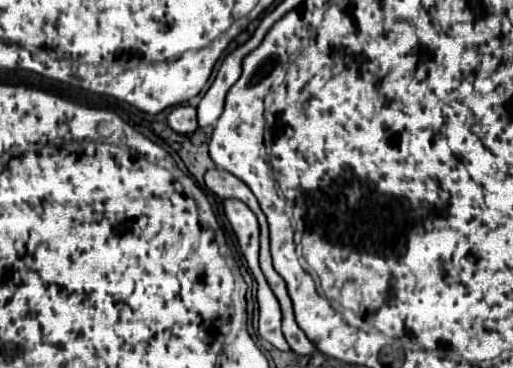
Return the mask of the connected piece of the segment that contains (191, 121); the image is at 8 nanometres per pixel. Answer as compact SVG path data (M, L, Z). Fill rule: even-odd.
M179 105L169 113L169 127L177 133L193 133L197 129L197 113L191 105Z

